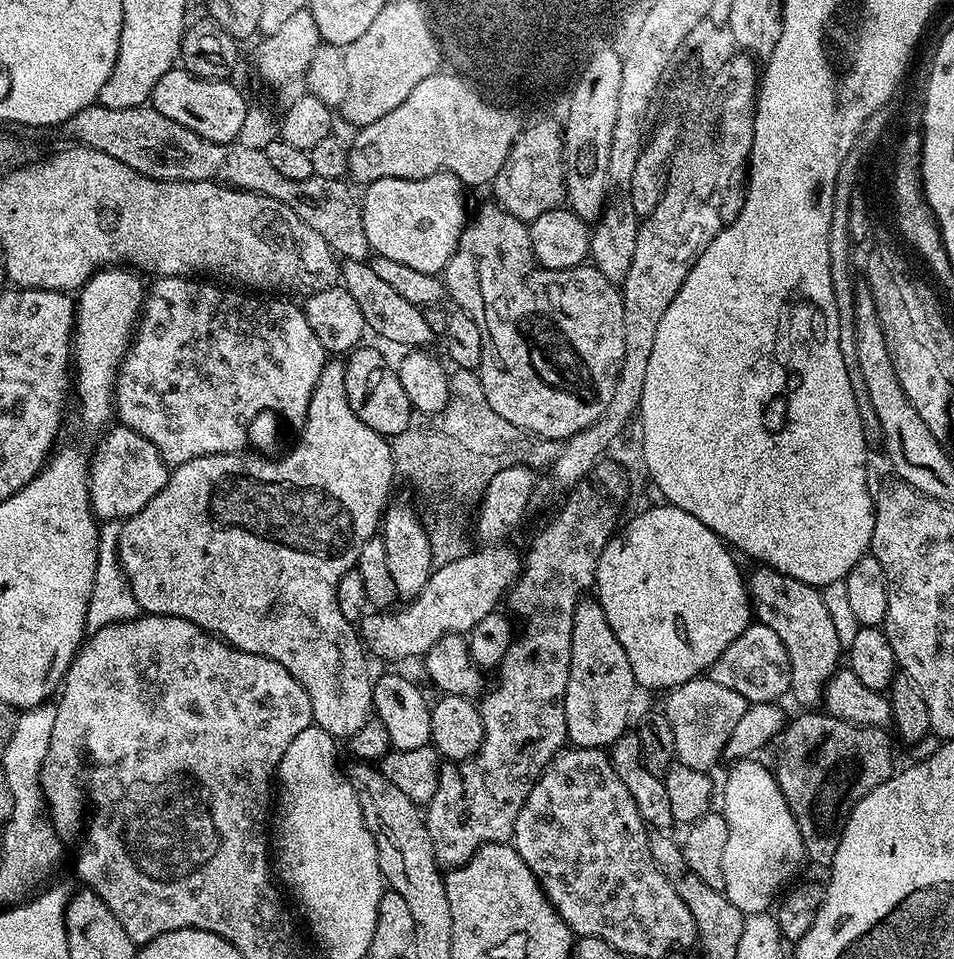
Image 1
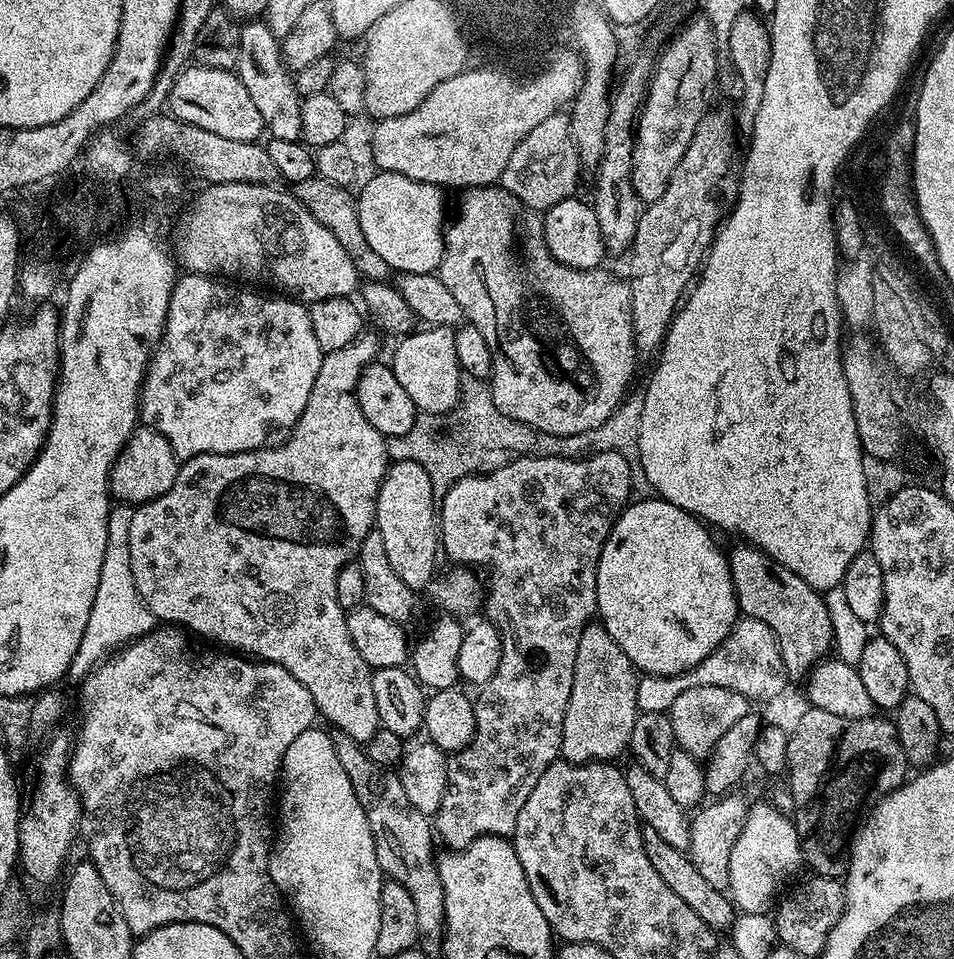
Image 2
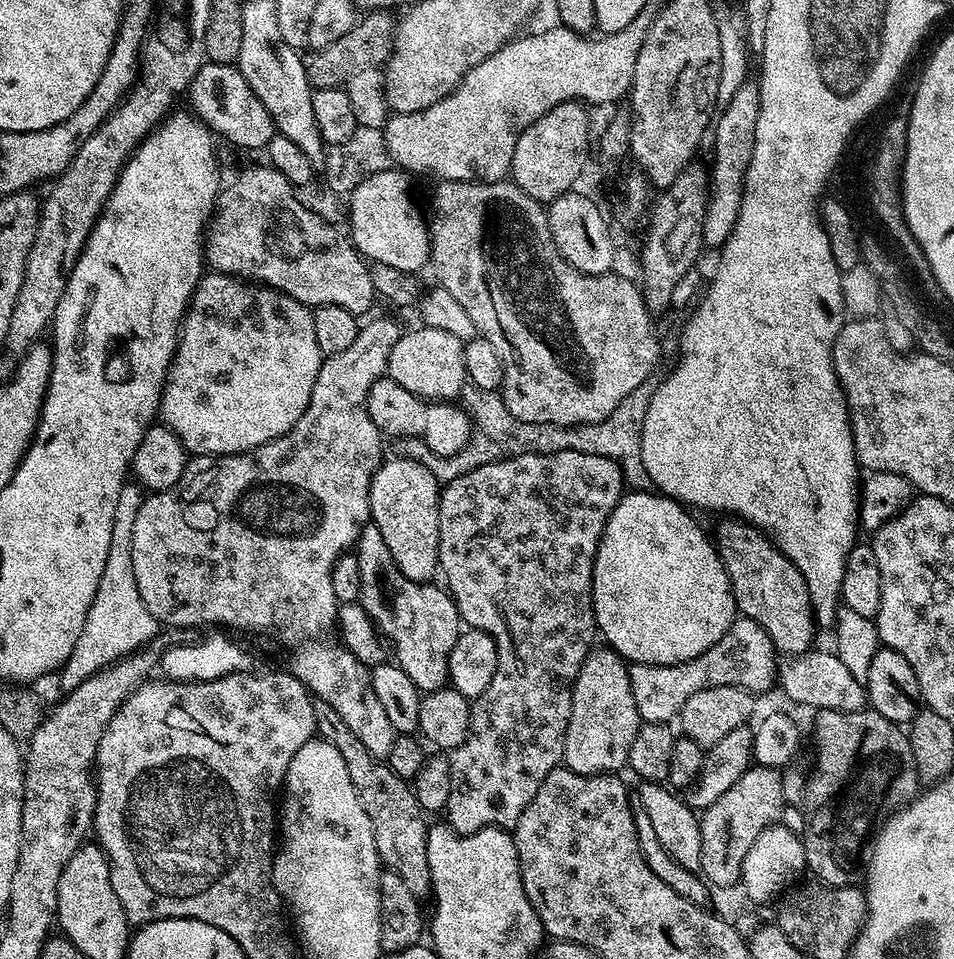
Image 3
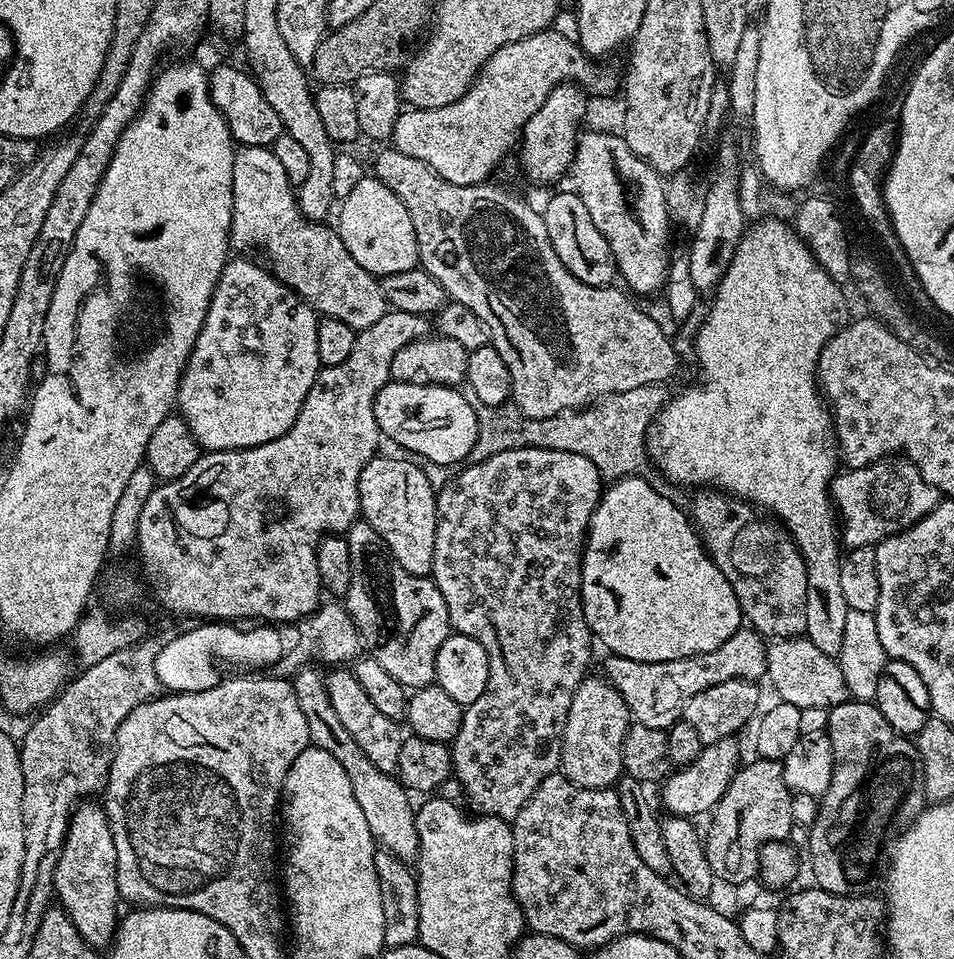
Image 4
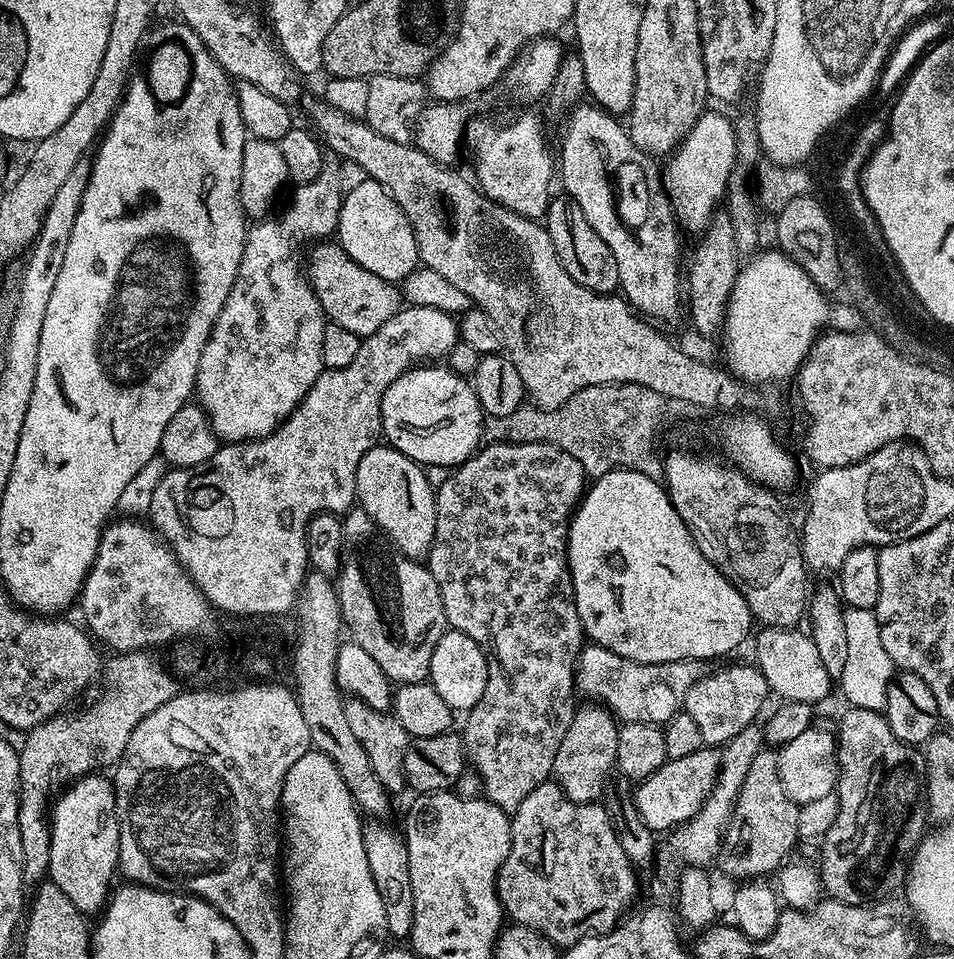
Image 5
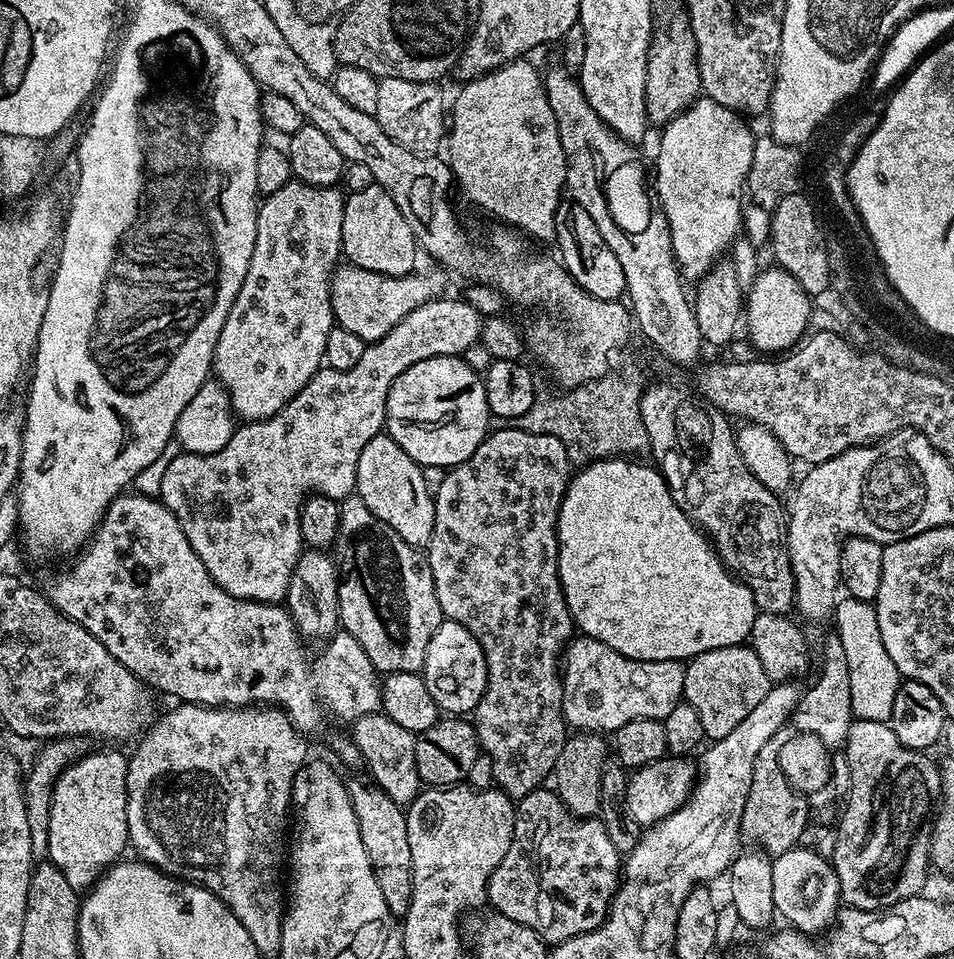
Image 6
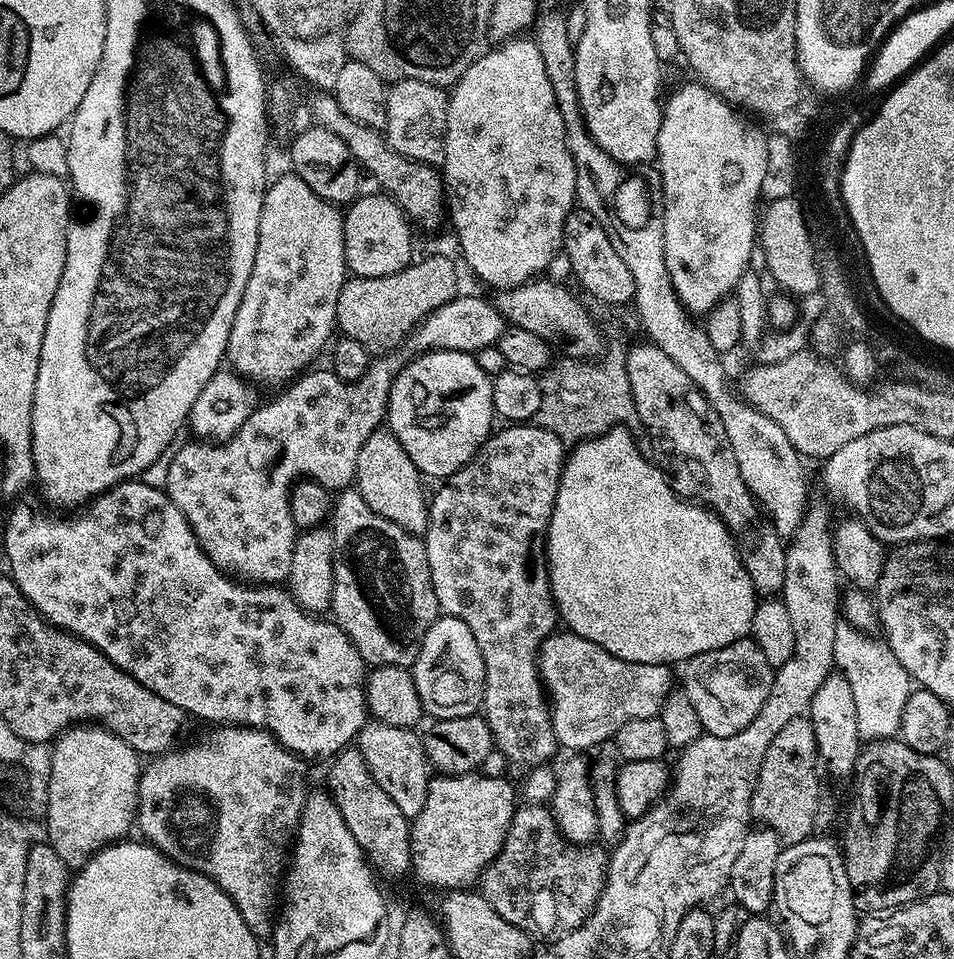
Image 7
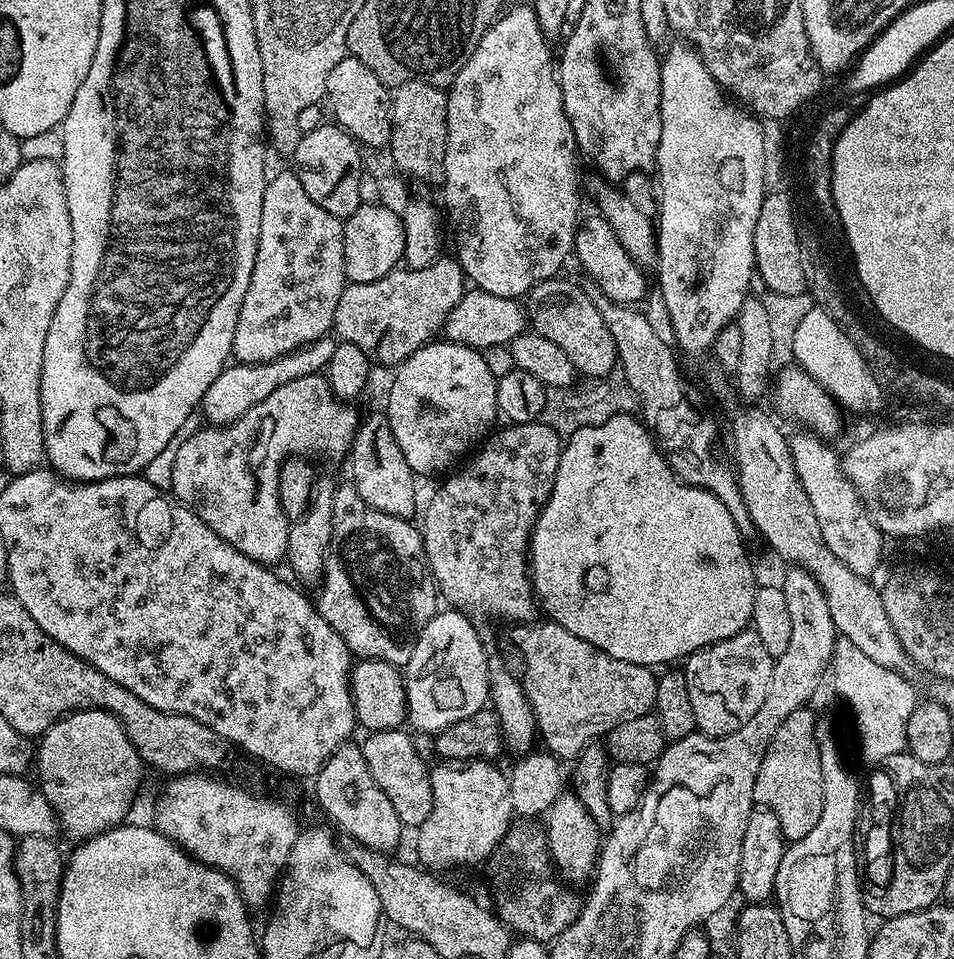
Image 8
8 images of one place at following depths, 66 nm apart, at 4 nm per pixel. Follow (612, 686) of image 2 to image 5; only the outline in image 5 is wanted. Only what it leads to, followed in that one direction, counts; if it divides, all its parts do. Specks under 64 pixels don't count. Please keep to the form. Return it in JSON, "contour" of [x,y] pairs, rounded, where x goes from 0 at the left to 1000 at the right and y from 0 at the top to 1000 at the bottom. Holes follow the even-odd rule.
{"contour":[[[616,732],[605,737],[600,747],[597,761],[581,786],[579,809],[599,834],[607,838],[619,838],[634,829],[639,810],[646,801],[648,786],[648,752],[636,738],[625,732]]]}

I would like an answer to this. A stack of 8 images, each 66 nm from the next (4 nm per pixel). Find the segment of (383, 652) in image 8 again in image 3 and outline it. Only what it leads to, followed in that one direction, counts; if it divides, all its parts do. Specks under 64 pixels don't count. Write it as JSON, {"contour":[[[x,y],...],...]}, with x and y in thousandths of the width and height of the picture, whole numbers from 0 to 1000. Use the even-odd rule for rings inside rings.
{"contour":[[[392,545],[383,546],[377,554],[371,578],[375,582],[375,594],[379,602],[375,629],[405,668],[413,690],[441,724],[466,716],[471,712],[472,678],[476,678],[476,669],[480,669],[484,658],[478,629],[460,608],[439,609],[426,603],[426,599],[417,594],[405,569],[405,561],[400,561],[400,553],[396,553]]]}

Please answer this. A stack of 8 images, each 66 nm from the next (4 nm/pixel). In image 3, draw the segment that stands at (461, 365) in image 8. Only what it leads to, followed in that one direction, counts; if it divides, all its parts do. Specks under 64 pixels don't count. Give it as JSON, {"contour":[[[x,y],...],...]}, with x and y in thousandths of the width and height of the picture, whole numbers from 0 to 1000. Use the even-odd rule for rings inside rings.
{"contour":[[[406,394],[394,396],[386,409],[386,431],[399,453],[443,459],[444,464],[460,475],[483,471],[495,453],[495,439],[491,437],[490,429],[478,423],[474,419],[443,417],[441,413],[430,411],[430,407],[421,407],[417,398]]]}

